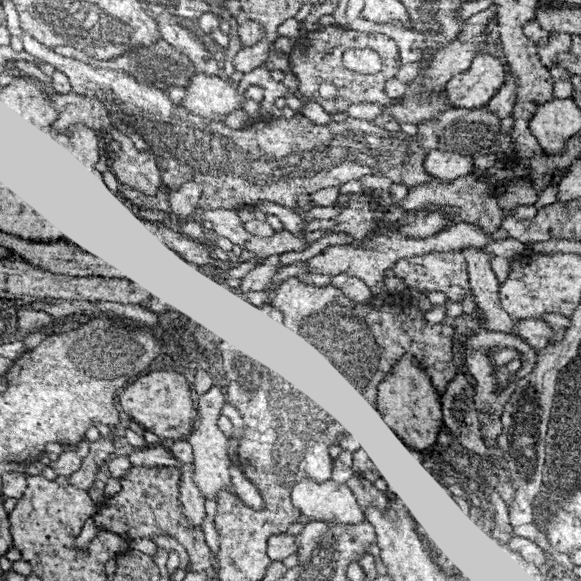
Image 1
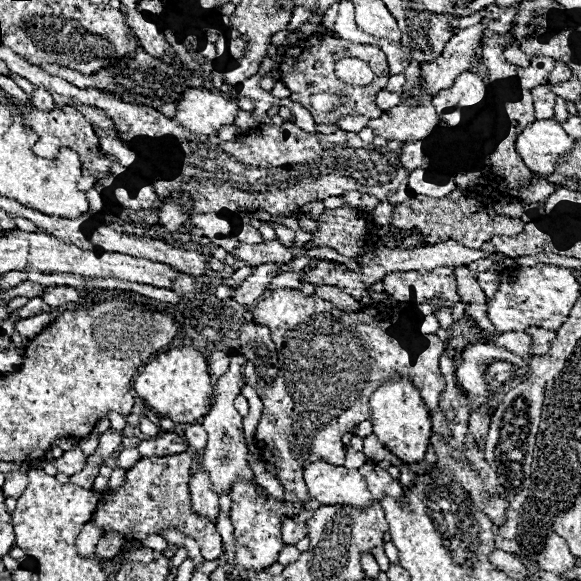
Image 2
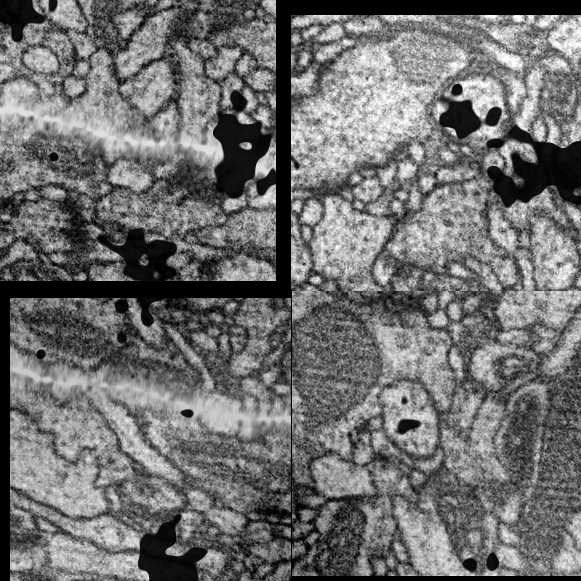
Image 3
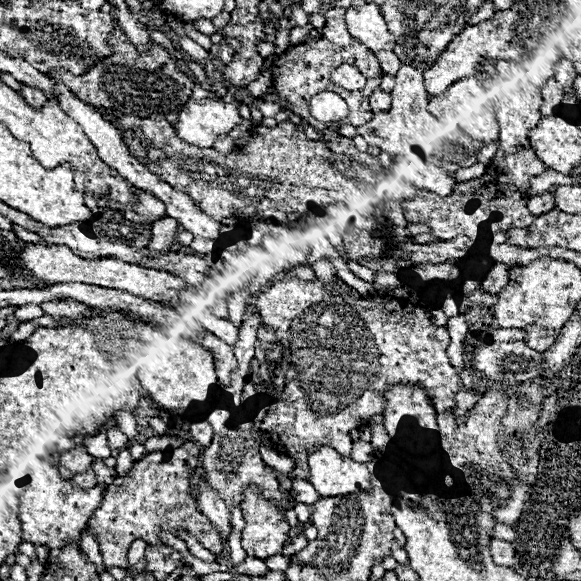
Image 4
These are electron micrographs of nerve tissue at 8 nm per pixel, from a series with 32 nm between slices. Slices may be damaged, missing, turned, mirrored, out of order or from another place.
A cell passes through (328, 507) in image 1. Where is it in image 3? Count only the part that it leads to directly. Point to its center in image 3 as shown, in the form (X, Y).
(334, 479)

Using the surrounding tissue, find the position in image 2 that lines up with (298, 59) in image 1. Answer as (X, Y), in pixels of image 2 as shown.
(289, 69)

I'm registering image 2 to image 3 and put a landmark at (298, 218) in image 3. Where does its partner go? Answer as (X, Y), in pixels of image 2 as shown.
(0, 492)

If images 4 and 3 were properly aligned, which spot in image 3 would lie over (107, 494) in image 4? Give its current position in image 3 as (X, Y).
(398, 226)

